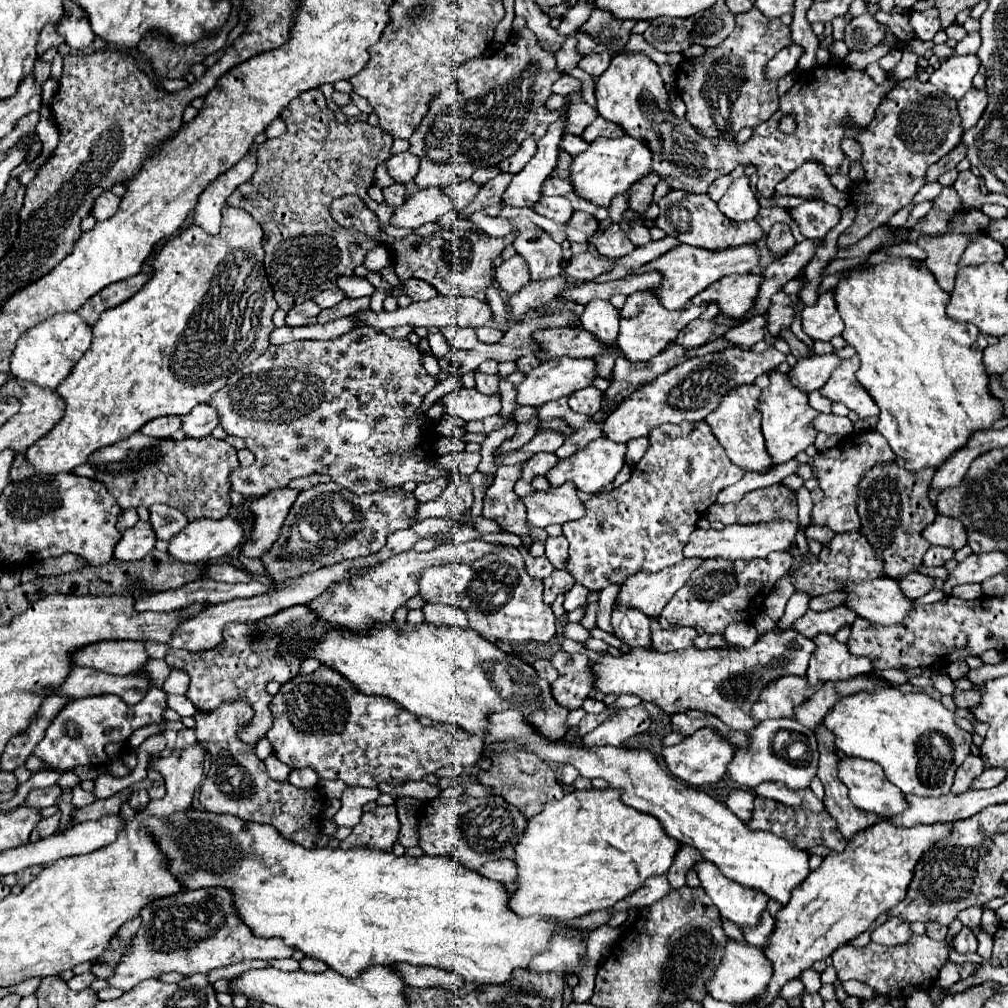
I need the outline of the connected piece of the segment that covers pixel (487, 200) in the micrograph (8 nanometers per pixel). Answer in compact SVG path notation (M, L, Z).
M498 173L490 183L486 183L480 193L476 195L476 199L470 203L470 207L466 207L464 211L456 211L458 217L468 217L470 213L478 211L478 209L484 209L488 205L498 205L502 201L502 195L506 191L506 187L510 185L514 173Z

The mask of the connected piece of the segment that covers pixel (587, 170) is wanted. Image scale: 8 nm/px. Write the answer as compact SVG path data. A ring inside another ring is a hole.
M624 135L620 139L596 139L584 153L574 157L570 167L570 181L578 195L598 205L610 205L610 199L614 195L624 193L636 181L650 173L652 159L654 153L650 151L650 147L646 147L644 139L634 139L630 135Z

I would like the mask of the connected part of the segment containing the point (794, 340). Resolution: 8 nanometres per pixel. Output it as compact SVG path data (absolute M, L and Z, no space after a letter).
M786 329L786 331L782 331L780 333L780 337L782 339L786 339L786 343L790 345L790 353L796 357L796 359L804 359L804 357L810 357L812 355L812 351L810 351L810 347L806 345L806 343L802 343L790 329Z

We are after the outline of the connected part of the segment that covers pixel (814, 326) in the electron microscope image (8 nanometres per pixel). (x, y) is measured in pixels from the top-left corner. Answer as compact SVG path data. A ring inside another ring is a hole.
M828 289L818 297L818 301L802 311L802 327L810 339L830 341L842 333L842 317L834 303L834 289Z

